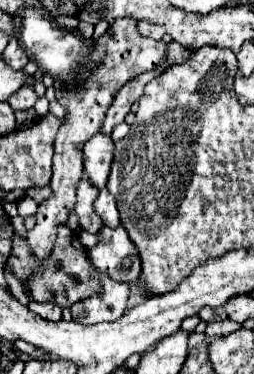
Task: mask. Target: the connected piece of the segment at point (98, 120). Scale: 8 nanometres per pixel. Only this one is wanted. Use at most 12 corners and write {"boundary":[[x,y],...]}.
{"boundary":[[115,21],[95,41],[55,139],[53,197],[27,233],[45,259],[83,177],[83,143],[119,89],[189,51]]}

